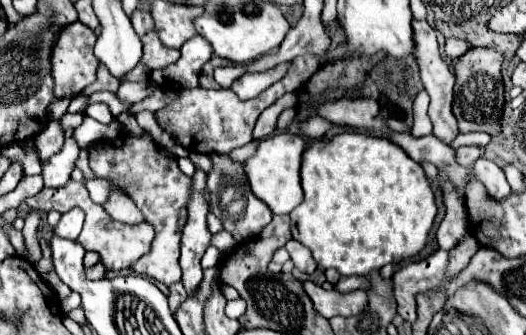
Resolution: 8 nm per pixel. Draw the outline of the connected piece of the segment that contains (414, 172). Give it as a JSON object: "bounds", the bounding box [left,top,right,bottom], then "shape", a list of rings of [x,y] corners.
{"bounds":[290,130,436,276],"shape":[[[348,130],[348,132],[342,132],[342,134],[336,134],[332,136],[330,140],[316,140],[312,144],[306,146],[304,154],[302,154],[302,168],[300,168],[300,178],[302,178],[302,188],[304,188],[304,202],[300,206],[296,206],[294,212],[290,212],[290,230],[292,230],[292,238],[302,242],[306,248],[310,248],[312,252],[312,258],[318,262],[318,266],[322,270],[326,268],[336,268],[342,276],[366,276],[370,270],[380,270],[382,266],[386,264],[398,264],[406,258],[412,258],[416,256],[424,246],[426,246],[426,240],[428,240],[428,232],[432,228],[432,222],[434,222],[434,216],[436,216],[436,202],[434,202],[434,192],[430,188],[430,182],[428,178],[424,176],[424,170],[418,162],[414,162],[410,156],[406,156],[406,152],[402,152],[396,144],[392,144],[388,138],[382,138],[382,136],[372,136],[372,134],[366,134],[366,132],[354,132],[354,130]]]}

